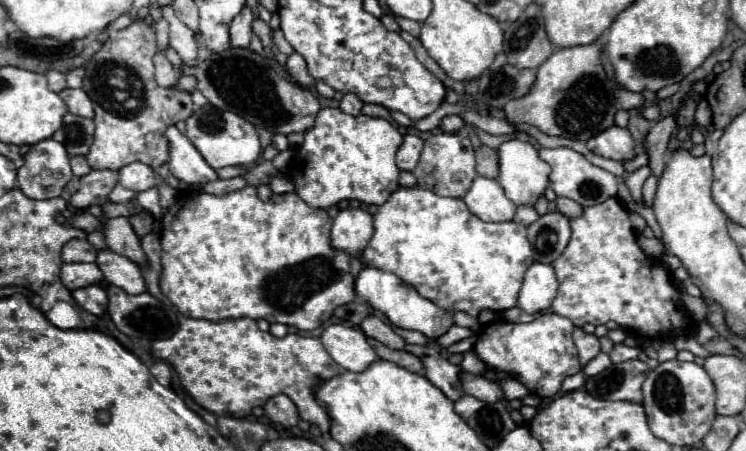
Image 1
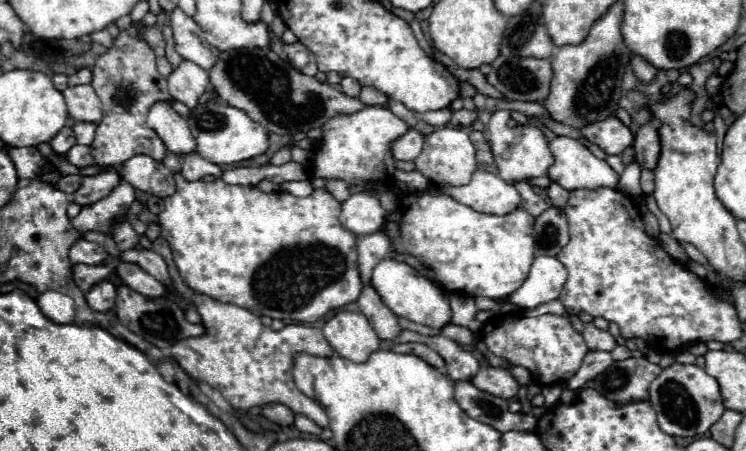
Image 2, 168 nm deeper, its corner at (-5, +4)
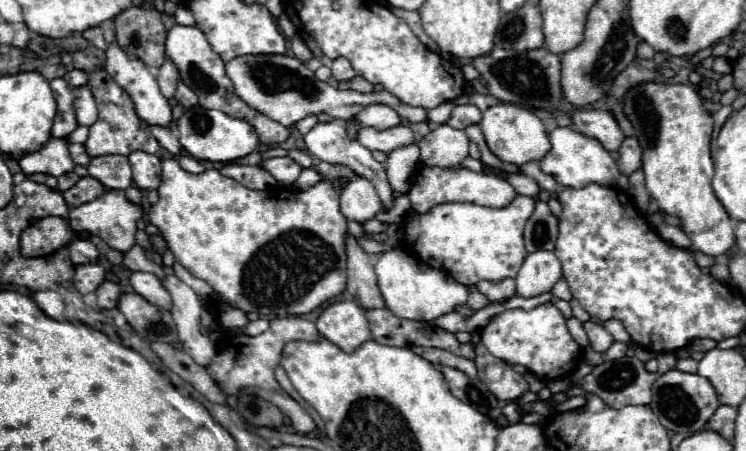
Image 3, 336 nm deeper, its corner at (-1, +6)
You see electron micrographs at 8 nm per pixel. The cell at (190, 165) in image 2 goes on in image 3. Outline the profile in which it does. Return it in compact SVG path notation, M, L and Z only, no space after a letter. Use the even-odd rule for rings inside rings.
M142 122L142 124L152 132L152 136L160 142L160 146L166 148L172 156L176 156L180 152L180 142L176 140L176 136L168 128L164 128L164 126L150 126L146 122Z

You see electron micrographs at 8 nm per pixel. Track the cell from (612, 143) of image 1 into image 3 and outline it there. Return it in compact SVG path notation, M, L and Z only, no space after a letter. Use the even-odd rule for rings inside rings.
M594 108L576 110L572 114L572 120L574 120L574 130L600 140L600 144L610 152L618 150L624 140L624 134L618 122L606 110L594 110Z

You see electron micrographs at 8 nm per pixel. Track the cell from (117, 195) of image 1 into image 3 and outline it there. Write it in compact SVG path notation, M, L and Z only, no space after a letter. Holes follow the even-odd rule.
M106 190L102 196L98 196L96 200L88 202L88 204L82 204L78 208L72 208L70 210L70 216L68 216L68 222L74 230L78 232L90 232L98 238L102 238L110 248L114 250L128 250L132 248L136 242L134 242L134 234L136 234L136 222L142 218L142 206L140 204L134 204L126 198L126 194L122 190Z

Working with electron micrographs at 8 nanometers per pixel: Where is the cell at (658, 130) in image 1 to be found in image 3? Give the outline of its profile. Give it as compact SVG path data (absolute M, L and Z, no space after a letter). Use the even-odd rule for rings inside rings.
M634 136L626 138L622 142L622 146L618 148L616 164L618 164L620 172L626 174L626 176L642 166L642 148L640 148L640 144L638 144L638 140Z

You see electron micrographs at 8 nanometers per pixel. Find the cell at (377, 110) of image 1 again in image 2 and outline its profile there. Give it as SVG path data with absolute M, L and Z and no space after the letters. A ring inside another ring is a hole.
M364 86L362 92L360 92L360 100L366 104L366 106L384 106L388 104L388 98L378 92L376 88L370 88L370 86Z

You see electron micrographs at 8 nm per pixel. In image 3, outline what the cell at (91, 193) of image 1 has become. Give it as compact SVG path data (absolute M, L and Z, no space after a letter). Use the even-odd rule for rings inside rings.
M86 176L86 178L80 178L76 186L62 192L62 196L70 208L76 208L80 204L96 200L102 192L104 192L104 186L98 180L94 180L92 176Z

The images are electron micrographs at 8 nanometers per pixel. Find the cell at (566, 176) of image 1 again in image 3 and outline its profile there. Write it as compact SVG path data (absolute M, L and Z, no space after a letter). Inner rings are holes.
M556 128L550 134L550 152L540 160L540 168L542 172L550 174L560 186L568 186L568 188L584 188L588 184L600 184L600 186L614 186L620 170L616 166L616 162L610 158L608 150L598 142L592 140L590 136L584 136L572 128Z

